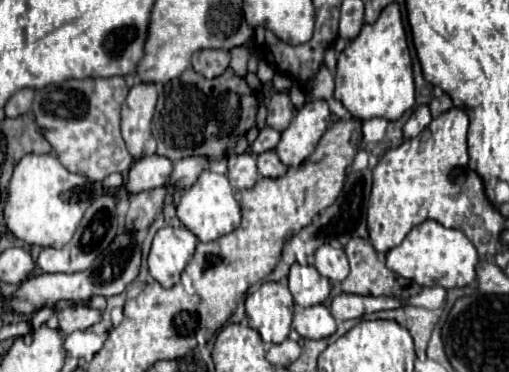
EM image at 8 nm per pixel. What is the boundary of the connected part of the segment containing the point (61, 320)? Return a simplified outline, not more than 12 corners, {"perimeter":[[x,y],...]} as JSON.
{"perimeter":[[84,303],[58,311],[64,335],[84,331],[102,319],[102,311]]}

